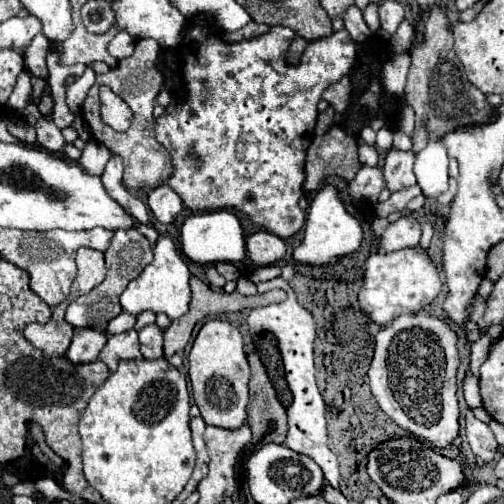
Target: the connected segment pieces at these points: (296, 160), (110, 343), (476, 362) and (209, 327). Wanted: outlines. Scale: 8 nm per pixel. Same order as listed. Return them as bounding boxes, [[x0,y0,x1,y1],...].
[[155,17,357,239],[99,331,141,369],[469,333,495,375],[189,319,249,429]]

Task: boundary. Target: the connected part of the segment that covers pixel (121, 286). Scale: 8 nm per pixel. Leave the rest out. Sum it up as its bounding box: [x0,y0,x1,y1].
[65,227,153,329]

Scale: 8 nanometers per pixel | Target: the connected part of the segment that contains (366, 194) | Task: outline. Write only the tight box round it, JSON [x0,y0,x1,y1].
[349,167,385,203]

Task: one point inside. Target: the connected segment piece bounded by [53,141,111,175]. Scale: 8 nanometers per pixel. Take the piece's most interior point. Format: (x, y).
(94, 157)

